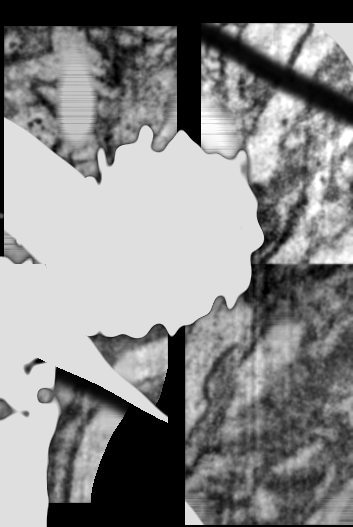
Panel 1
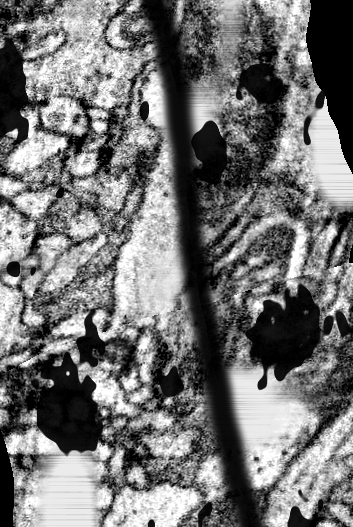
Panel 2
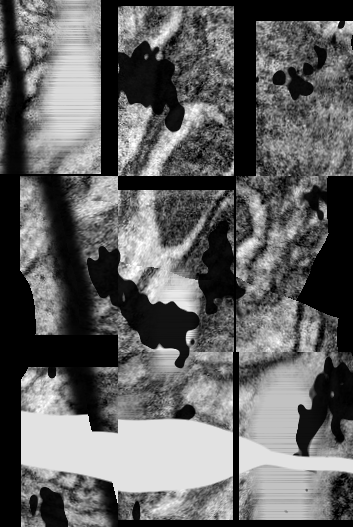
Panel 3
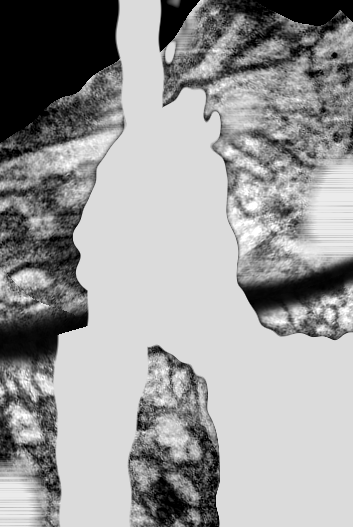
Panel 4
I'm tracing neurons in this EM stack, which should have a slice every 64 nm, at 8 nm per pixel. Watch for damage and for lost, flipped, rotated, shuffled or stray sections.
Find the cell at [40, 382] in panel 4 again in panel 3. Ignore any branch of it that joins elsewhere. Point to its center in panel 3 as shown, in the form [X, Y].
[31, 112]

